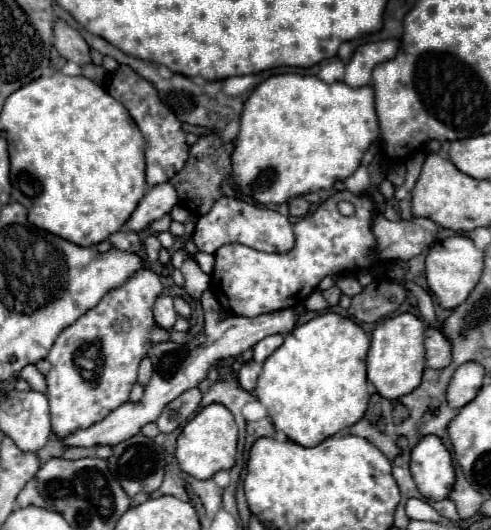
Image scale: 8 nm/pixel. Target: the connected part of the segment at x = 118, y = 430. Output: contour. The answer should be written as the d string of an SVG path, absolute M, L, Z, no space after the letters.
M207 290L201 296L201 304L203 304L203 312L205 318L211 318L211 322L207 322L207 330L201 332L199 336L195 336L193 340L189 340L187 344L175 344L175 342L159 342L159 344L151 344L149 348L149 358L153 362L153 376L149 380L149 384L145 386L145 394L139 402L127 402L123 406L119 406L117 410L113 410L105 420L93 424L87 430L79 430L77 434L71 434L69 438L65 438L65 446L117 446L123 440L133 438L135 434L141 432L141 428L149 422L155 422L159 418L159 414L163 412L163 408L175 400L177 396L181 396L185 390L197 386L201 380L205 380L207 370L221 358L229 358L229 356L237 356L241 352L245 352L247 348L255 346L261 338L271 336L271 334L289 334L301 312L297 312L295 308L285 308L285 310L277 310L271 314L261 314L255 318L245 318L245 316L231 316L221 320L219 318L219 304L215 302L215 296Z

